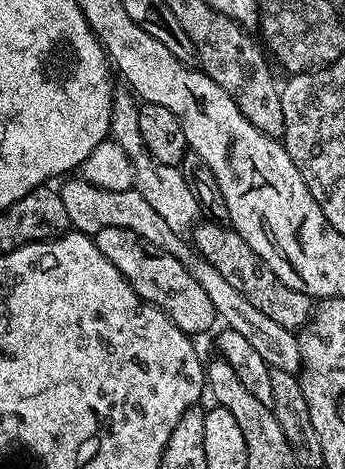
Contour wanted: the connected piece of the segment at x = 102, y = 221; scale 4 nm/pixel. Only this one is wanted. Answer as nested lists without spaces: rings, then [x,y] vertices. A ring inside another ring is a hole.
[[[80,176],[66,177],[61,184],[59,193],[63,200],[63,208],[74,231],[92,236],[103,228],[127,228],[135,232],[135,236],[163,248],[163,252],[175,256],[175,260],[179,260],[179,264],[183,264],[183,268],[187,268],[187,272],[191,272],[191,276],[199,280],[199,288],[207,292],[218,319],[222,323],[225,321],[224,325],[228,329],[239,332],[239,336],[250,342],[255,347],[255,352],[259,352],[259,356],[267,360],[270,370],[298,373],[301,353],[297,344],[297,334],[283,328],[283,324],[275,324],[275,320],[269,319],[264,312],[259,312],[259,308],[255,308],[255,304],[251,304],[251,300],[247,300],[243,292],[231,288],[231,284],[227,284],[227,280],[223,280],[223,276],[219,276],[219,272],[215,272],[215,268],[211,268],[211,264],[207,264],[207,260],[201,257],[182,235],[171,232],[170,226],[163,221],[163,216],[159,216],[159,212],[155,212],[155,208],[151,208],[151,204],[147,204],[147,200],[143,200],[143,196],[135,188],[123,192],[107,192]]]

